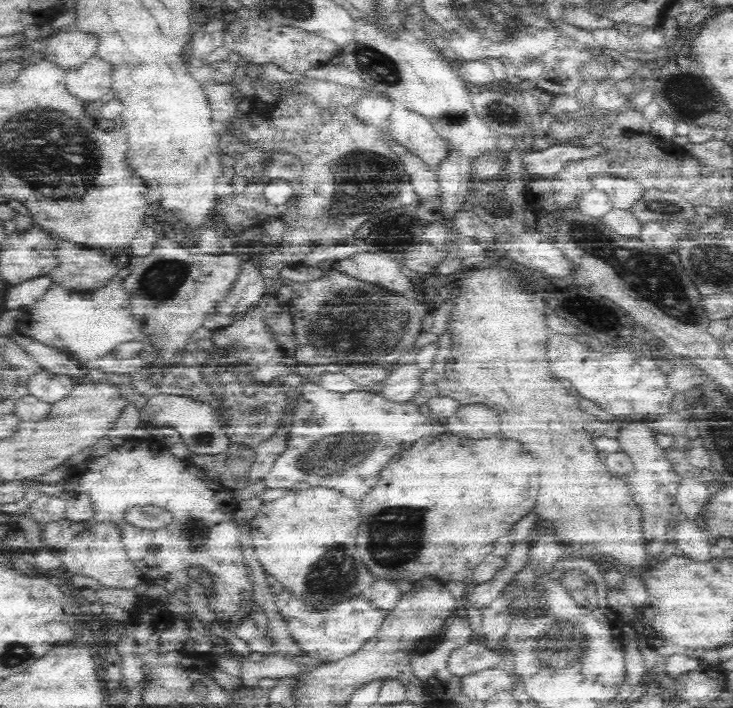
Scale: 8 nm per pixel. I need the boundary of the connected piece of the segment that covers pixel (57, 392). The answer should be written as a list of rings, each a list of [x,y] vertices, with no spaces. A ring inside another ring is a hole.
[[[43,370],[34,374],[28,380],[30,394],[50,405],[71,394],[76,386],[77,384],[70,377]]]

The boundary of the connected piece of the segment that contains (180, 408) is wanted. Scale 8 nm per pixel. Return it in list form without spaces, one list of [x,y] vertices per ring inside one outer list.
[[[159,393],[157,396],[149,397],[146,406],[140,408],[139,412],[141,421],[149,424],[152,422],[153,429],[157,426],[170,426],[170,428],[176,429],[186,447],[196,453],[218,455],[224,453],[229,447],[227,436],[214,421],[215,414],[206,402]]]

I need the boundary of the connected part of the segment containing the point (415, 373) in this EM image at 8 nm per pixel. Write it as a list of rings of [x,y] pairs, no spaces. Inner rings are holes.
[[[396,364],[390,376],[382,382],[382,396],[398,403],[406,403],[410,398],[419,394],[424,382],[424,371],[419,364]]]

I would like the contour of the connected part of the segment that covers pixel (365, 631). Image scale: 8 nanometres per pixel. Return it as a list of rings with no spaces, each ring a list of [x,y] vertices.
[[[284,590],[276,598],[276,604],[279,613],[288,623],[292,636],[300,646],[309,652],[309,656],[330,662],[340,660],[344,656],[356,652],[381,627],[387,615],[386,612],[374,609],[364,598],[368,597],[358,597],[358,600],[354,600],[352,604],[344,602],[344,604],[320,611],[302,605],[296,597],[286,594],[286,590]]]

